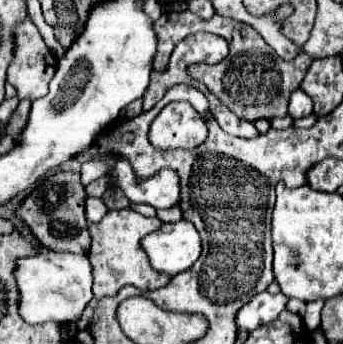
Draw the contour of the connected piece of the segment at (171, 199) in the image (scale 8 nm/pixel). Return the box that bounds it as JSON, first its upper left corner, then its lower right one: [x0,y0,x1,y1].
[115,159,181,209]

